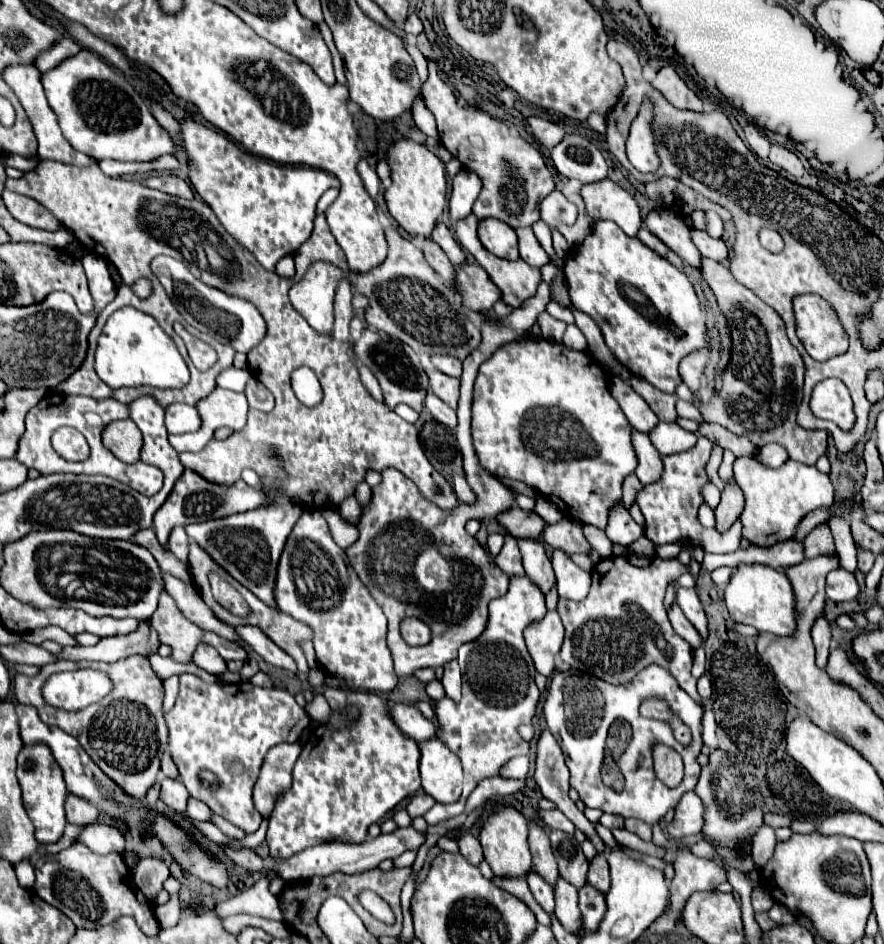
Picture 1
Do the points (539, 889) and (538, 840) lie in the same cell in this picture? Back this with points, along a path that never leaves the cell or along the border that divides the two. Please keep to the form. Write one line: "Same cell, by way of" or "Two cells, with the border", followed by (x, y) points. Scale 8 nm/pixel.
Two cells, with the border (533, 871), (534, 873), (539, 874), (539, 876), (543, 878), (543, 880), (547, 882), (547, 884), (549, 884), (549, 886), (552, 889), (554, 889)

